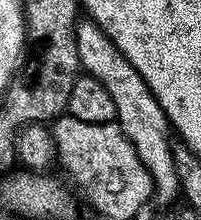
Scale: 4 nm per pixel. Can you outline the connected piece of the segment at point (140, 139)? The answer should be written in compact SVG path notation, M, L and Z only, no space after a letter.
M78 20L75 43L79 51L79 63L82 70L88 76L99 79L99 83L107 87L107 95L111 95L111 99L115 102L116 124L120 125L125 132L126 139L135 147L139 159L147 167L153 180L156 200L169 201L173 196L176 198L179 186L173 166L173 148L171 140L169 141L171 126L161 105L155 99L155 95L147 87L143 75L135 71L127 55L123 55L123 51L119 51L119 47L115 47L112 39L91 20Z

